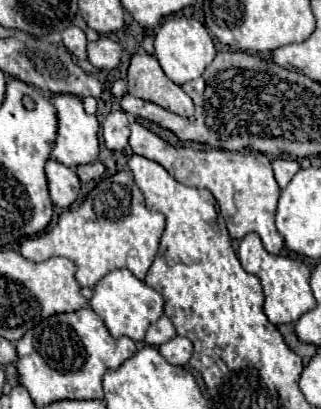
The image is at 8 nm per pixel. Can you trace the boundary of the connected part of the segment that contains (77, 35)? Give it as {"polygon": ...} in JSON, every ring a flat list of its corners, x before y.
{"polygon":[[68,26,62,32,62,42,78,60,86,60,86,36,78,26]]}

